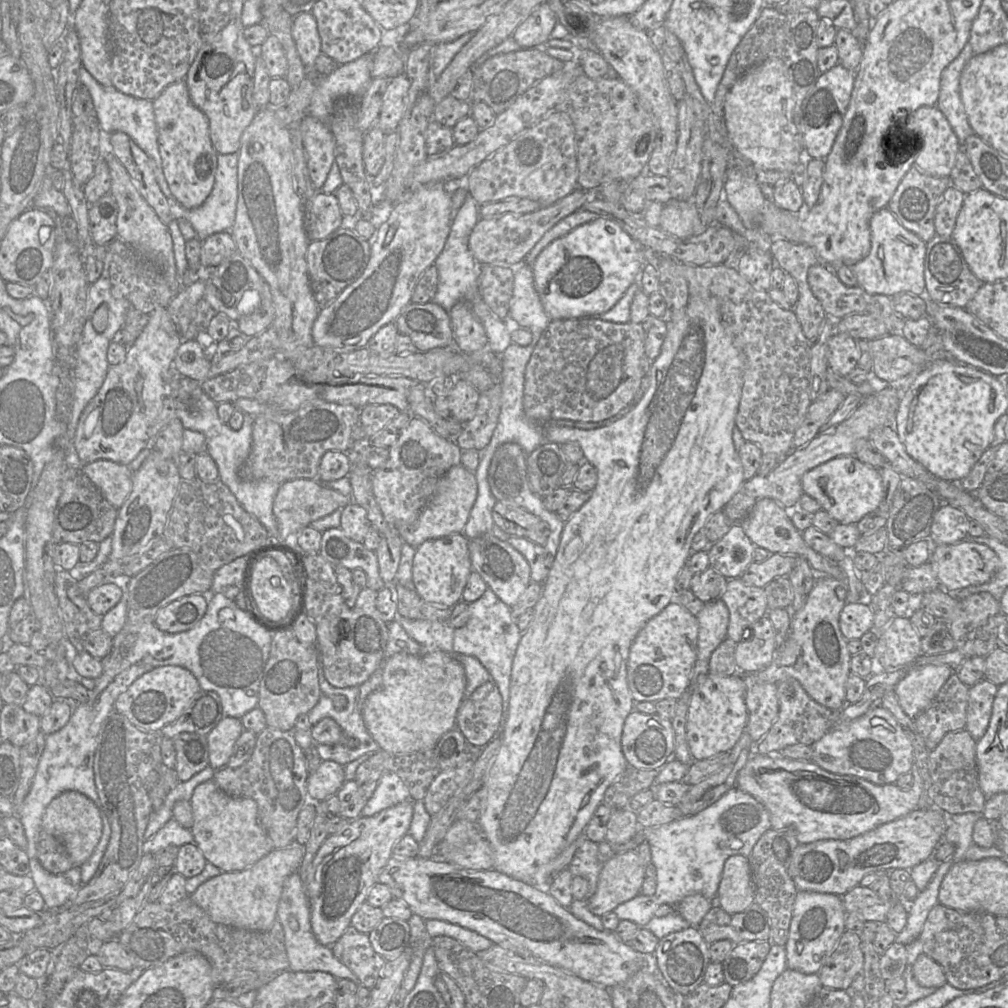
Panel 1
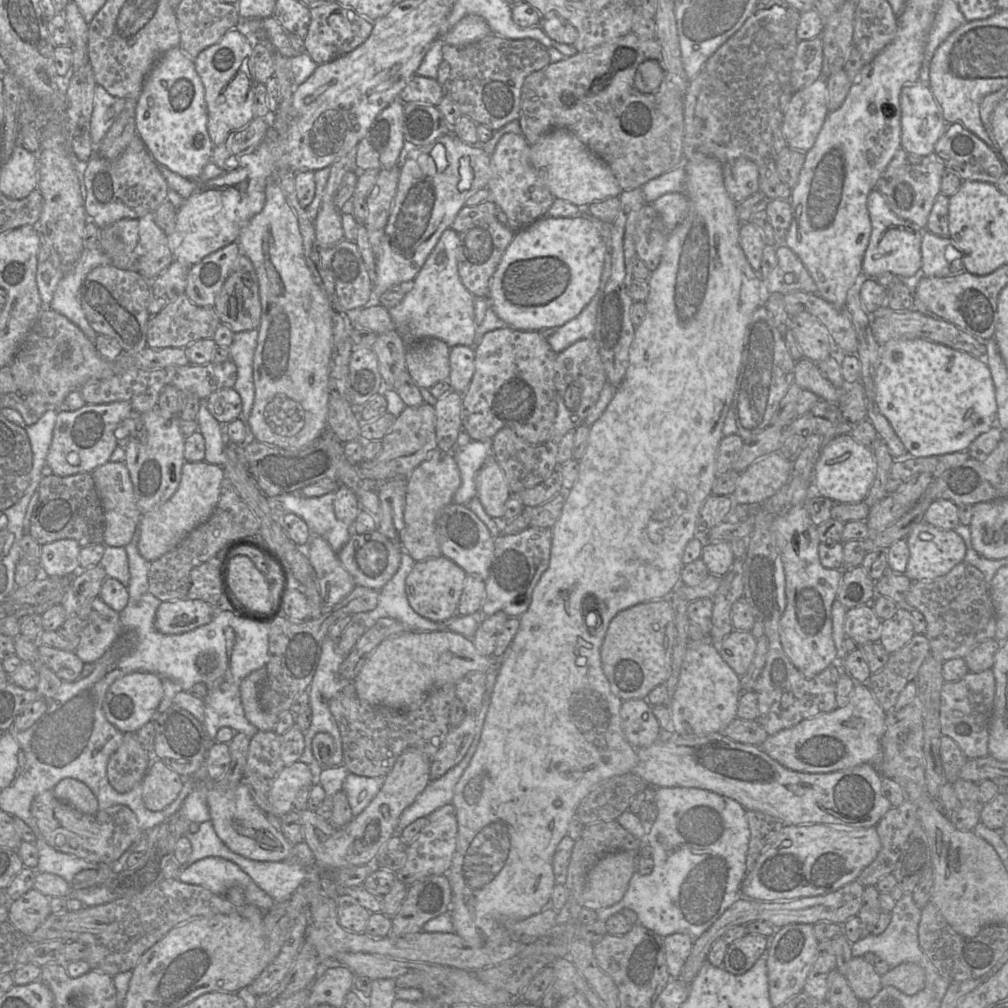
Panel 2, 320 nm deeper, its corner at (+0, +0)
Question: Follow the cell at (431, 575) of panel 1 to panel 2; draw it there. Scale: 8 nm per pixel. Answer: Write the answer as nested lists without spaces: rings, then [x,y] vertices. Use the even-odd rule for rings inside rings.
[[[441,555],[415,562],[405,579],[405,593],[411,608],[420,616],[443,623],[457,613],[457,607],[467,574],[450,559]]]

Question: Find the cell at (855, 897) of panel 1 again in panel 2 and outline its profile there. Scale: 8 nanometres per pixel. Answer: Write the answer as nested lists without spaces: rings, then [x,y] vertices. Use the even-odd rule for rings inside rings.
[[[854,880],[840,889],[825,895],[792,900],[758,901],[739,896],[711,927],[694,941],[692,951],[677,979],[691,984],[701,966],[707,960],[708,953],[714,942],[735,926],[746,926],[753,921],[764,921],[774,928],[782,928],[786,925],[797,923],[814,925],[818,922],[833,922],[843,925],[848,919],[858,915],[862,904],[864,888],[865,886],[858,880]]]

